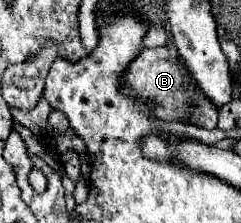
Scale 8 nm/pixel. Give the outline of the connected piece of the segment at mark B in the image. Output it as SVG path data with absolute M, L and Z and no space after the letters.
M155 47L155 49L141 51L139 57L135 57L123 71L119 91L133 101L141 101L141 103L149 105L157 119L181 121L181 117L187 117L187 103L193 103L193 105L197 105L193 109L193 113L189 115L189 119L193 123L197 123L205 129L213 129L217 125L217 109L209 103L209 99L205 95L201 95L197 91L197 87L193 87L189 73L183 67L181 57L175 47L171 47L171 49Z

